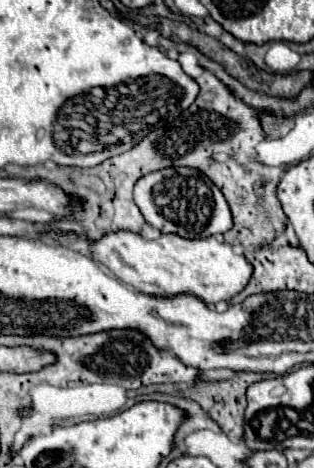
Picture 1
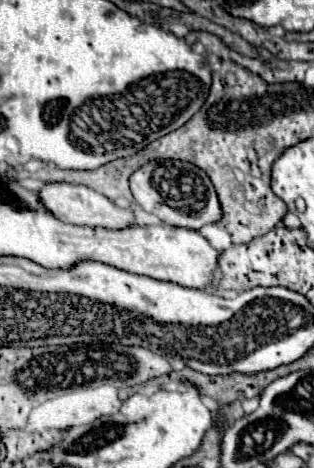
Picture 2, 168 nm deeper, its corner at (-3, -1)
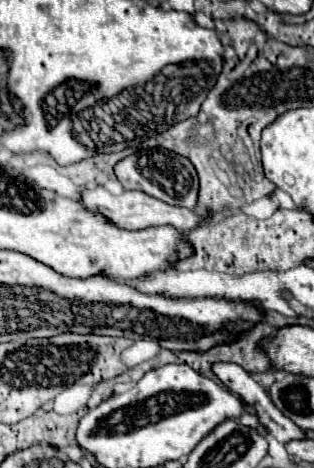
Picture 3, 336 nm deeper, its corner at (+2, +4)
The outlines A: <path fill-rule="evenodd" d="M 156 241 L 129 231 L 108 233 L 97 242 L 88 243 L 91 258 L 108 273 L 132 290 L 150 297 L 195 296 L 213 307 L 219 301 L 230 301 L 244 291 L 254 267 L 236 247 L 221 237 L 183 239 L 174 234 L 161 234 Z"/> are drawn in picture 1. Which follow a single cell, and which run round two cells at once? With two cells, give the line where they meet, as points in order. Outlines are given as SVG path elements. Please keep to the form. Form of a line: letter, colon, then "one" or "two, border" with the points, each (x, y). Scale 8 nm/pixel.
A: one

